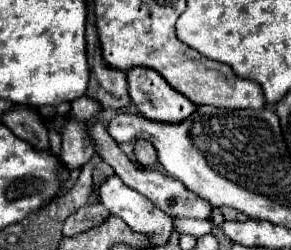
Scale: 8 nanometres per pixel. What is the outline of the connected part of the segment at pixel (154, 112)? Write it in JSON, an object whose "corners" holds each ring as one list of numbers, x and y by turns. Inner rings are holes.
{"corners":[[131,68,127,70,129,96,143,116,159,122,179,122,185,120,195,104,183,94,173,90,159,72,151,68]]}

